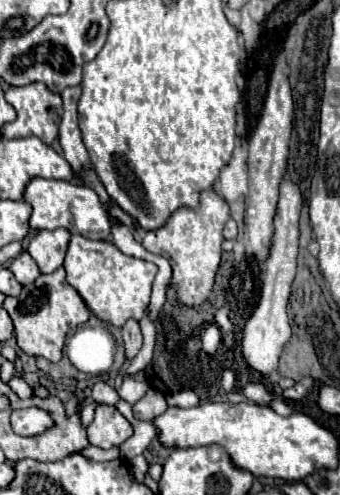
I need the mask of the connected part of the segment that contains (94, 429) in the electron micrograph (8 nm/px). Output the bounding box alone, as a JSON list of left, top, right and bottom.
[87,405,133,449]

